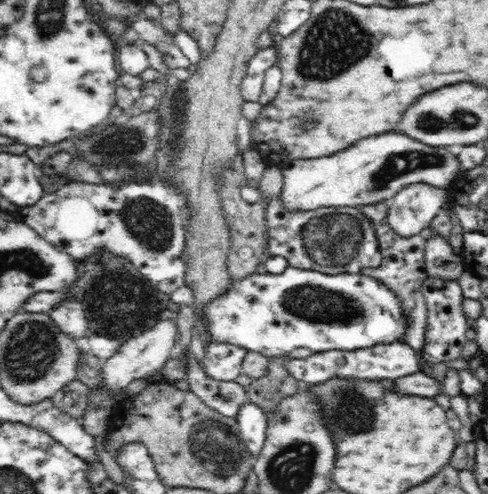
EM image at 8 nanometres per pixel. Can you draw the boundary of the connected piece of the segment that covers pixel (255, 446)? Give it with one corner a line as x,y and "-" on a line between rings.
245,403
237,412
238,436
245,443
246,451
257,457
267,441
268,417
259,407

